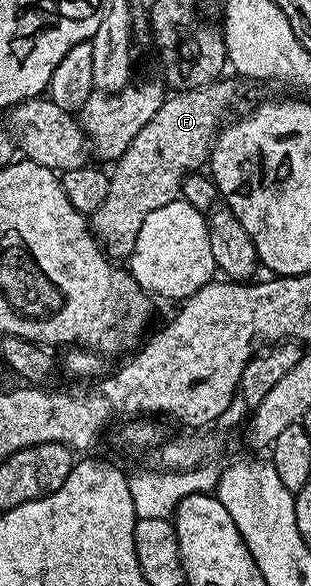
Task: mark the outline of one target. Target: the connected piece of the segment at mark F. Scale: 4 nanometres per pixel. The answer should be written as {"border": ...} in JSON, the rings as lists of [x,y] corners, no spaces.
{"border":[[[220,79],[205,87],[164,96],[157,115],[137,131],[133,143],[125,147],[125,155],[114,162],[112,169],[115,170],[109,173],[109,195],[105,195],[105,203],[89,217],[89,224],[108,257],[130,258],[145,219],[157,208],[176,201],[188,173],[202,170],[208,164],[215,138],[228,120],[227,112],[239,101],[240,82],[235,81]]]}

